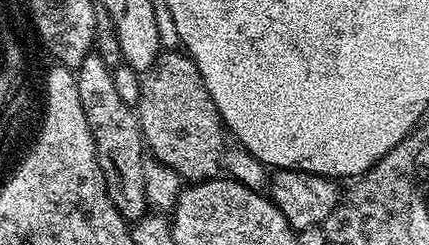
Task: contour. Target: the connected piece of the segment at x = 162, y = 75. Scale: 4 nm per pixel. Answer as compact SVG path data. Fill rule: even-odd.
M166 49L159 54L150 70L142 79L142 92L136 104L138 123L142 126L142 141L149 154L176 169L176 173L184 181L191 184L204 183L207 179L219 178L222 168L222 154L227 150L227 132L220 113L216 109L216 101L212 101L212 93L208 93L208 85L204 85L204 77L200 77L200 69L190 60L182 49Z

